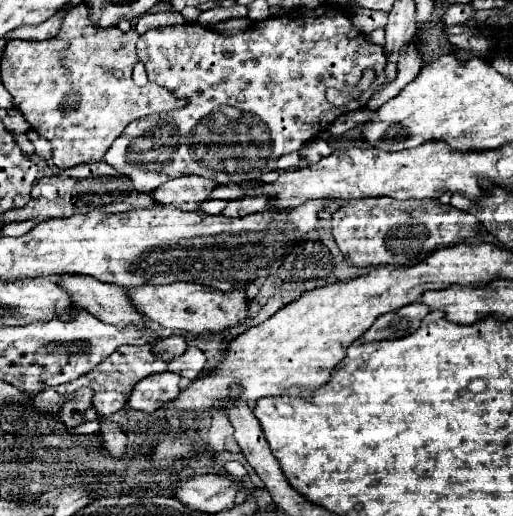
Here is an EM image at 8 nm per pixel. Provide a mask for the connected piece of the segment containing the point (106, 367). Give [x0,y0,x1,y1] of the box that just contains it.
[71,345,167,417]

